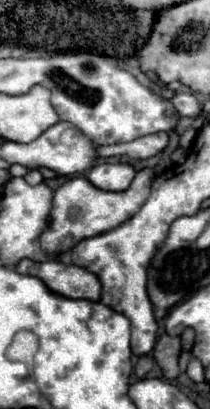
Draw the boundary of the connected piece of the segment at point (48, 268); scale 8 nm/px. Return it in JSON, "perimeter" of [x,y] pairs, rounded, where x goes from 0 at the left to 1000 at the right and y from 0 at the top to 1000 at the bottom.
{"perimeter":[[[95,636],[76,665],[190,680],[257,719],[286,724],[400,729],[438,738],[476,733],[476,685],[410,655],[305,645],[286,636],[219,636],[219,641]]]}

